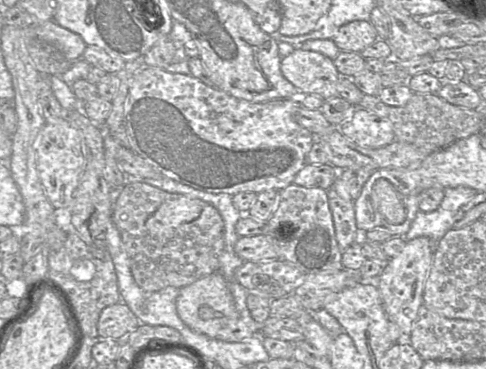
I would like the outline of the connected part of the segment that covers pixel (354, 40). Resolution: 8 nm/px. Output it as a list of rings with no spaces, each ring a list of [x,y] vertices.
[[[352,21],[343,25],[332,38],[340,51],[361,53],[378,40],[378,34],[369,21]]]

